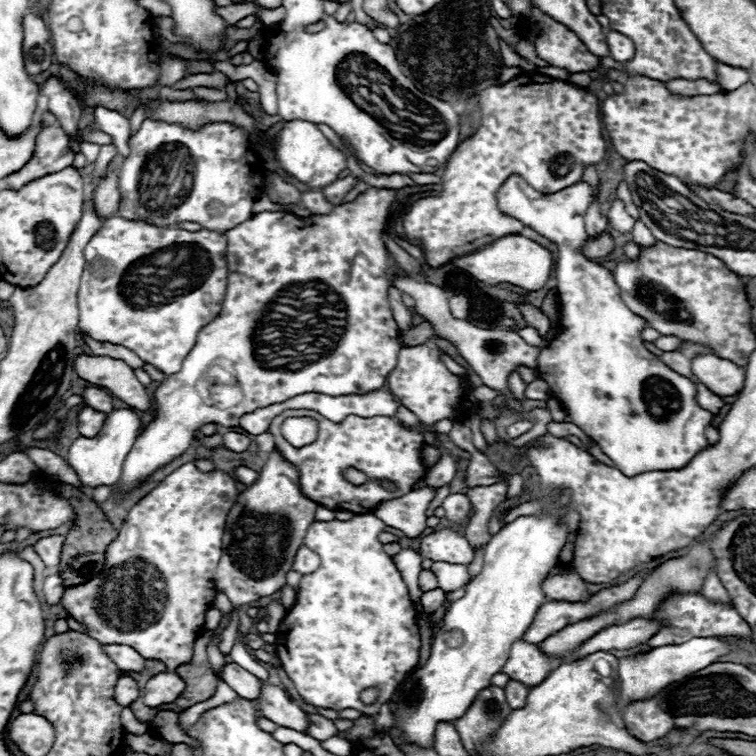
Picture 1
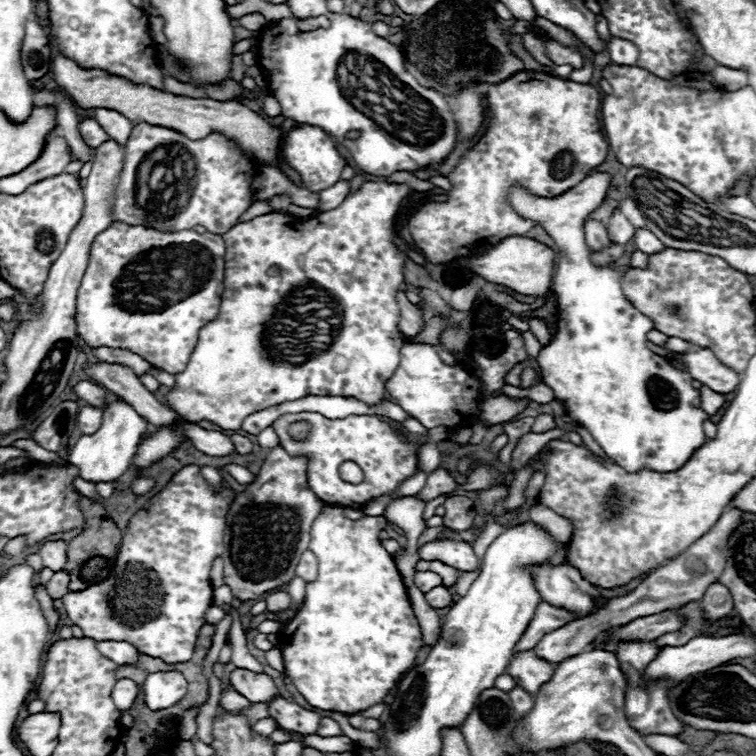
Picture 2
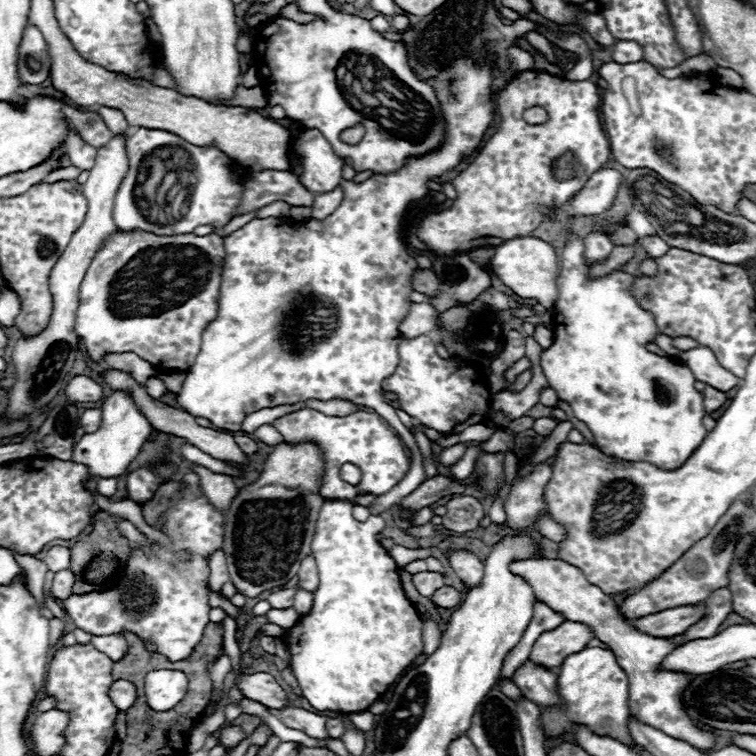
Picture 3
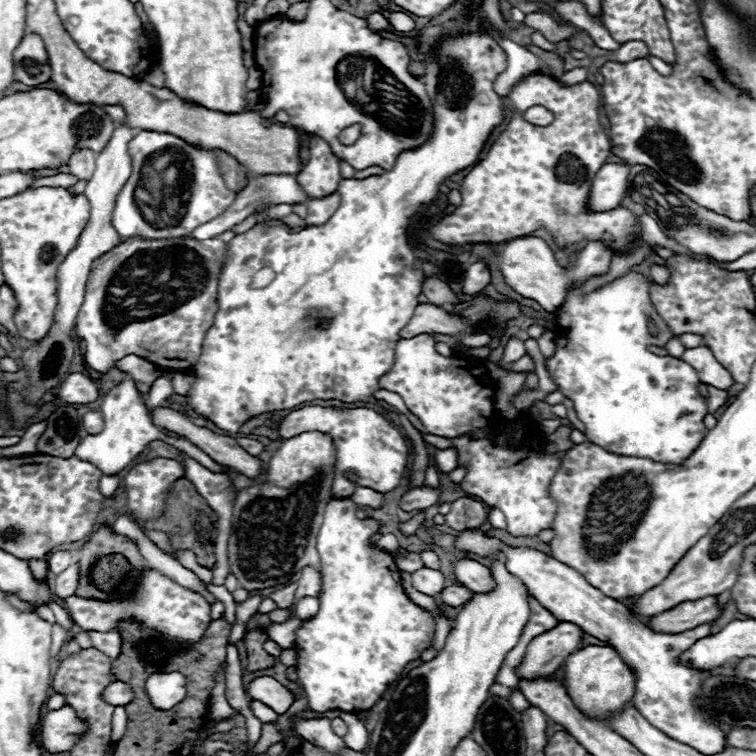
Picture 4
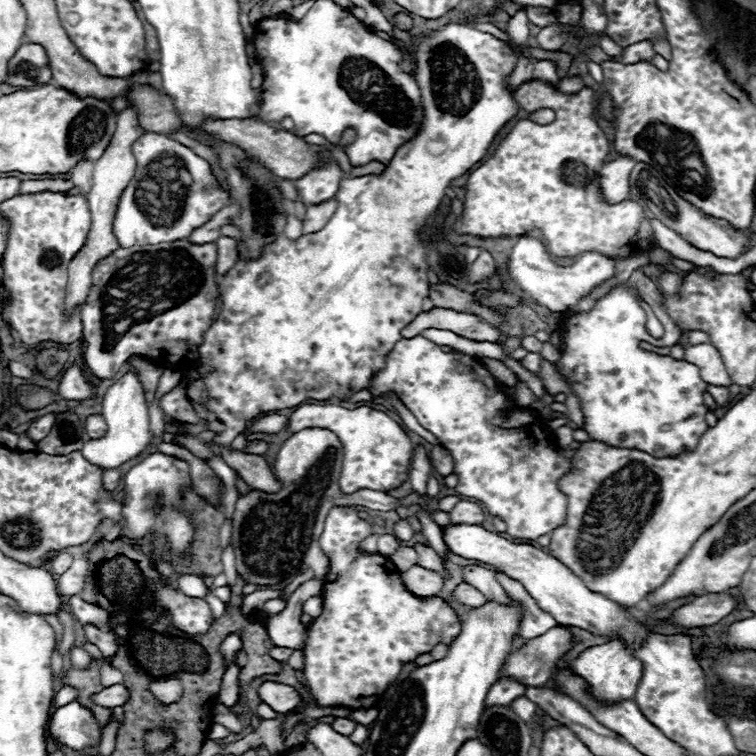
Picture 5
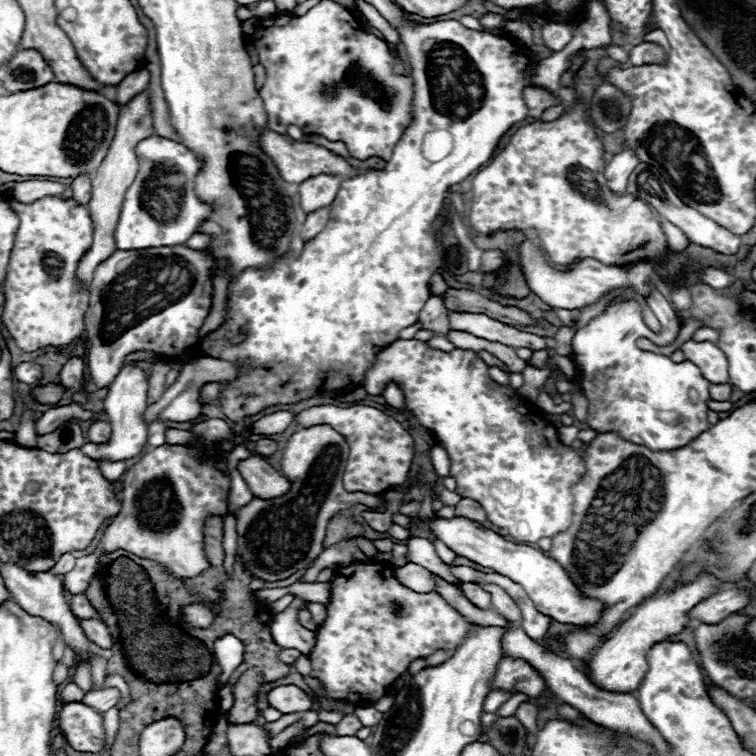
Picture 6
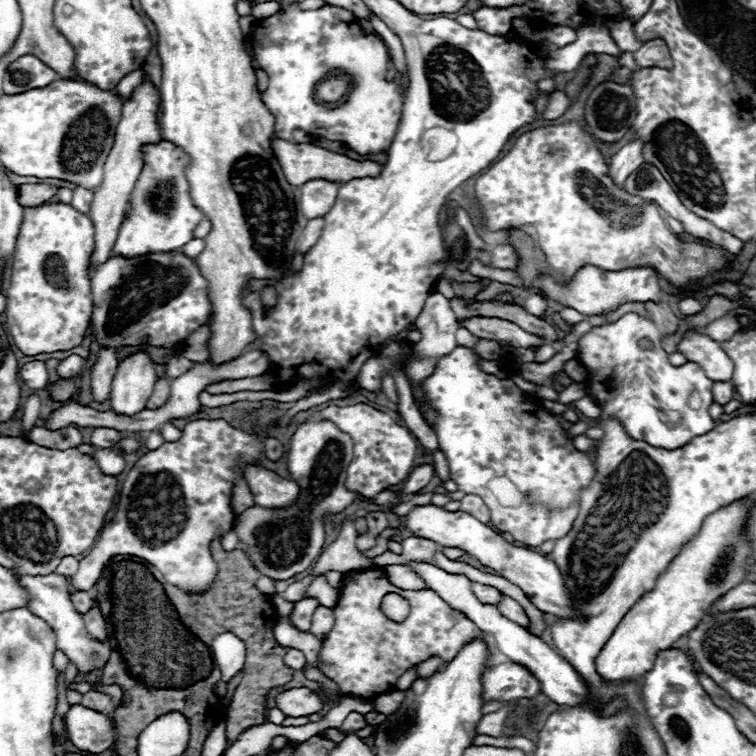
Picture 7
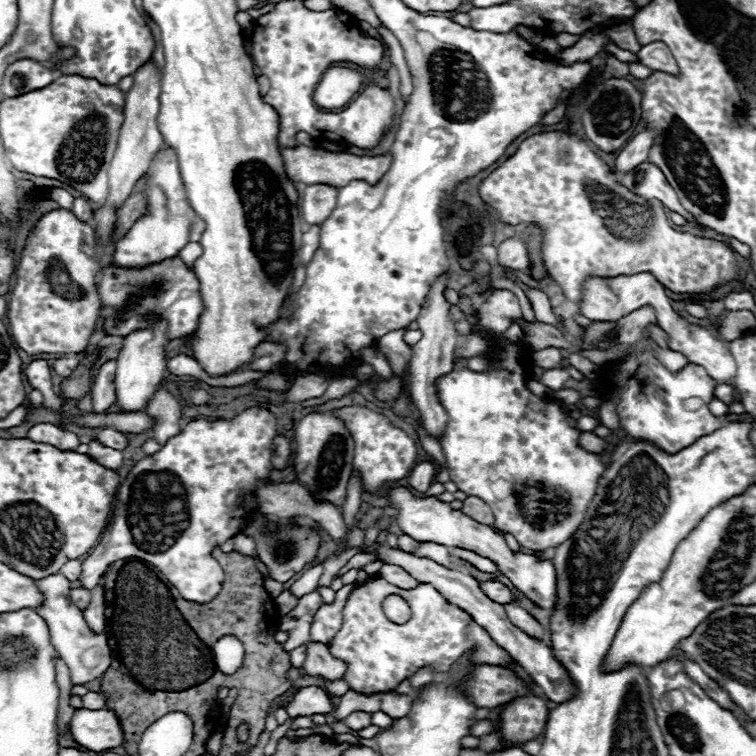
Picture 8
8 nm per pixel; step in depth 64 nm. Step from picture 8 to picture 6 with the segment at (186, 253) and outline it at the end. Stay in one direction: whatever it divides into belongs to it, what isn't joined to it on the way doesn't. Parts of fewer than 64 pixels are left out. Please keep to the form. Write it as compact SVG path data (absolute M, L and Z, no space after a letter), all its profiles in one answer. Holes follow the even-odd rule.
M194 234L194 236L186 242L186 246L192 248L192 250L204 250L204 248L208 246L208 242L210 242L210 234Z

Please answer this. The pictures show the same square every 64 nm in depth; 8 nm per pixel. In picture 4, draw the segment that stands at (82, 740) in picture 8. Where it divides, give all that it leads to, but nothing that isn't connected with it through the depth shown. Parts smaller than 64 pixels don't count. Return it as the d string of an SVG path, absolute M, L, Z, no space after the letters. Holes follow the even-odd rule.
M72 706L52 710L42 716L40 726L40 746L50 752L64 752L78 744L80 736L86 732L88 724L76 716Z

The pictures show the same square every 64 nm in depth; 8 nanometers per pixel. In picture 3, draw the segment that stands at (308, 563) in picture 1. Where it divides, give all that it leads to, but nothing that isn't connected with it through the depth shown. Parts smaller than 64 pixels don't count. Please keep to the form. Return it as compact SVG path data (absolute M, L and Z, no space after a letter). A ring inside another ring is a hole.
M312 556L306 558L298 570L298 586L306 592L314 592L318 588L318 568Z

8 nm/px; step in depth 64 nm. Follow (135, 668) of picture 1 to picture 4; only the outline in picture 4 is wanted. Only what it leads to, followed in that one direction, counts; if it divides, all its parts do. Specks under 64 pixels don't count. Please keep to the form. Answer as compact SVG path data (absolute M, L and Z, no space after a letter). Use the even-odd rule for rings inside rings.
M88 630L88 636L94 644L96 650L100 650L102 654L106 654L108 658L116 658L120 654L122 648L122 638L118 636L118 632L96 632L96 630Z

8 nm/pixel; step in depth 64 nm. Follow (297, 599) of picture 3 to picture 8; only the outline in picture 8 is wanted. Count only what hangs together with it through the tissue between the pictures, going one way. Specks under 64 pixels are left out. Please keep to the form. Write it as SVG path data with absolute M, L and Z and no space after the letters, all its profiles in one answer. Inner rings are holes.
M354 584L344 586L342 590L336 592L336 600L332 604L324 604L316 612L314 622L312 622L312 630L310 630L312 642L322 642L322 644L332 642L336 632L342 628L342 608L344 608L352 590L354 590Z

